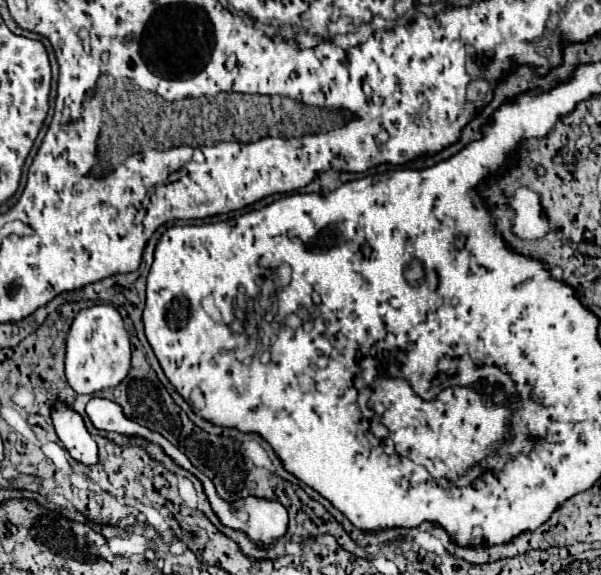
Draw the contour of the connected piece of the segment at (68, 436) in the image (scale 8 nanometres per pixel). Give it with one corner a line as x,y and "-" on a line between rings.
55,400
51,406
51,420
59,440
75,460
83,464
97,462
97,444
79,412
75,412
65,400

